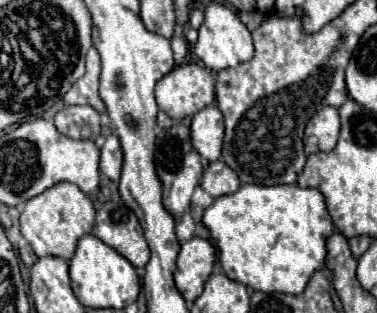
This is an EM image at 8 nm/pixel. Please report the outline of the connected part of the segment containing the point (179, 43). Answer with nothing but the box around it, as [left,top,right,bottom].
[172,26,188,64]

